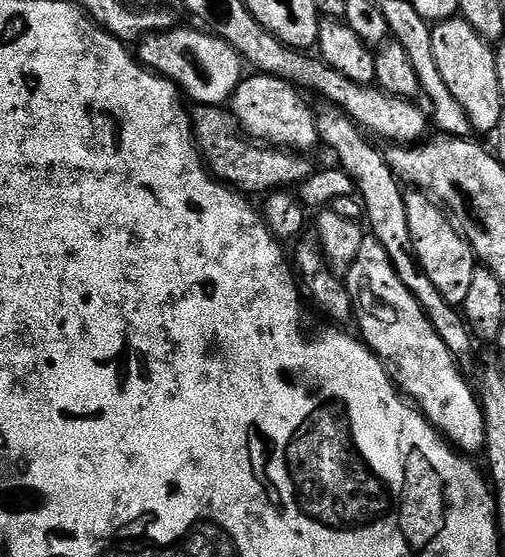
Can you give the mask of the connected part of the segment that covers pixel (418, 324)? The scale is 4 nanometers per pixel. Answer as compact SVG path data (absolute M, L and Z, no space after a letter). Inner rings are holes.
M370 235L364 236L361 251L353 261L353 267L345 274L347 290L351 296L354 324L359 324L358 336L364 345L375 352L385 371L391 376L391 381L404 397L410 399L417 406L420 413L427 418L427 422L454 448L464 455L482 454L487 447L487 432L483 418L483 406L476 390L471 389L468 378L459 364L453 359L449 347L441 343L441 335L433 331L433 323L425 319L425 311L421 311L421 303L413 299L409 287L397 279L397 271L393 271L393 263L389 255L385 255L385 247L377 243L377 239Z

